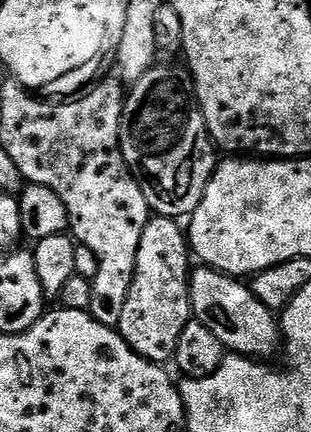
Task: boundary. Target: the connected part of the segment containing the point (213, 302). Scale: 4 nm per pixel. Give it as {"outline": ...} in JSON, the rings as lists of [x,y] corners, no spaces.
{"outline":[[[203,264],[197,265],[193,269],[192,313],[195,321],[206,324],[206,328],[210,328],[210,332],[214,332],[214,336],[218,336],[218,340],[222,340],[222,344],[229,351],[264,360],[267,359],[267,354],[274,353],[279,346],[281,349],[282,335],[277,315],[268,310],[266,304],[262,304],[262,300],[258,300],[258,296],[254,296],[251,285],[245,284],[239,278],[233,278],[230,274],[223,274]]]}

